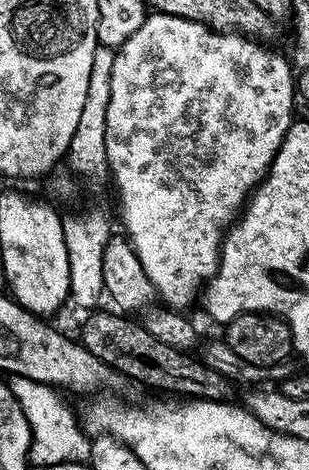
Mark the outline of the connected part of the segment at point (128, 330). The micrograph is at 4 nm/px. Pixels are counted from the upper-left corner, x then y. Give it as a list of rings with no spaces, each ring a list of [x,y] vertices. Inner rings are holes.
[[[97,309],[81,327],[79,341],[99,361],[103,361],[117,372],[118,376],[134,379],[145,387],[154,387],[157,391],[170,391],[173,395],[185,395],[189,399],[219,399],[229,401],[234,398],[233,380],[215,373],[200,358],[192,354],[171,348],[144,328],[136,318],[125,313],[114,313],[112,310]],[[117,314],[117,315],[112,315]]]

